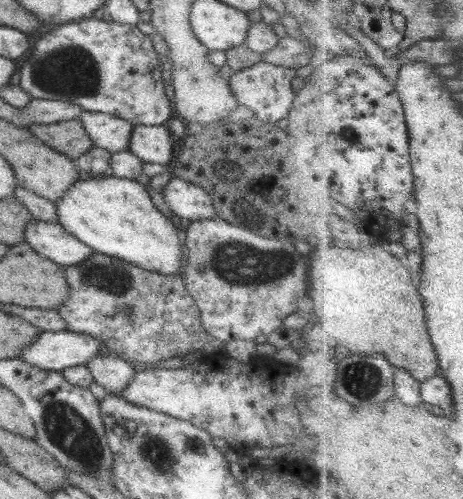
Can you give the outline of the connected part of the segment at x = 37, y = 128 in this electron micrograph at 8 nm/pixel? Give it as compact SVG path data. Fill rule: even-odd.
M77 118L51 124L29 123L27 129L45 146L73 160L93 146Z

